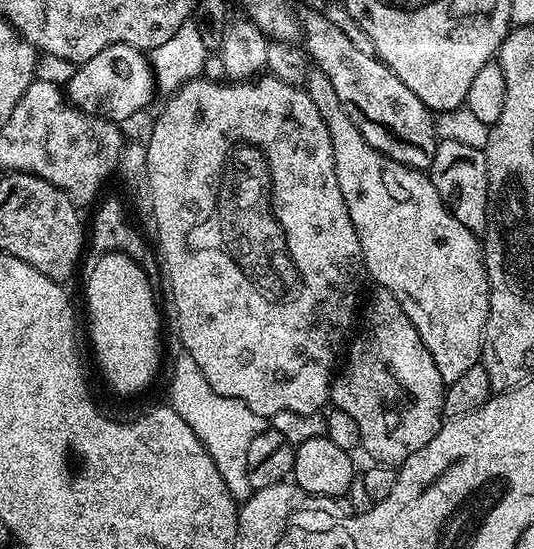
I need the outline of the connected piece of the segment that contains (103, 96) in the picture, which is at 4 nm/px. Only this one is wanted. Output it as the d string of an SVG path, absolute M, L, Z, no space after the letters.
M119 43L107 46L90 61L79 64L74 77L65 84L64 92L68 102L80 111L112 122L126 123L126 120L149 105L152 97L156 95L156 84L149 58L136 47Z

